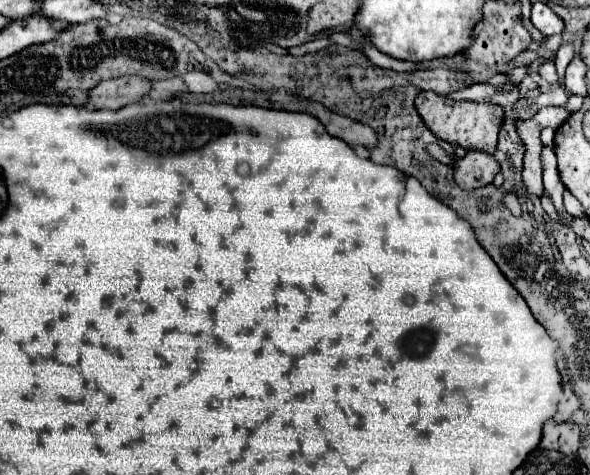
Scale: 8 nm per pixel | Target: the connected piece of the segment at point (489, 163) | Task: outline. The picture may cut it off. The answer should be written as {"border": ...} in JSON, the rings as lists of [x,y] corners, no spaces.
{"border":[[[468,151],[454,163],[454,181],[464,191],[490,185],[498,173],[500,173],[498,161],[482,151]]]}

